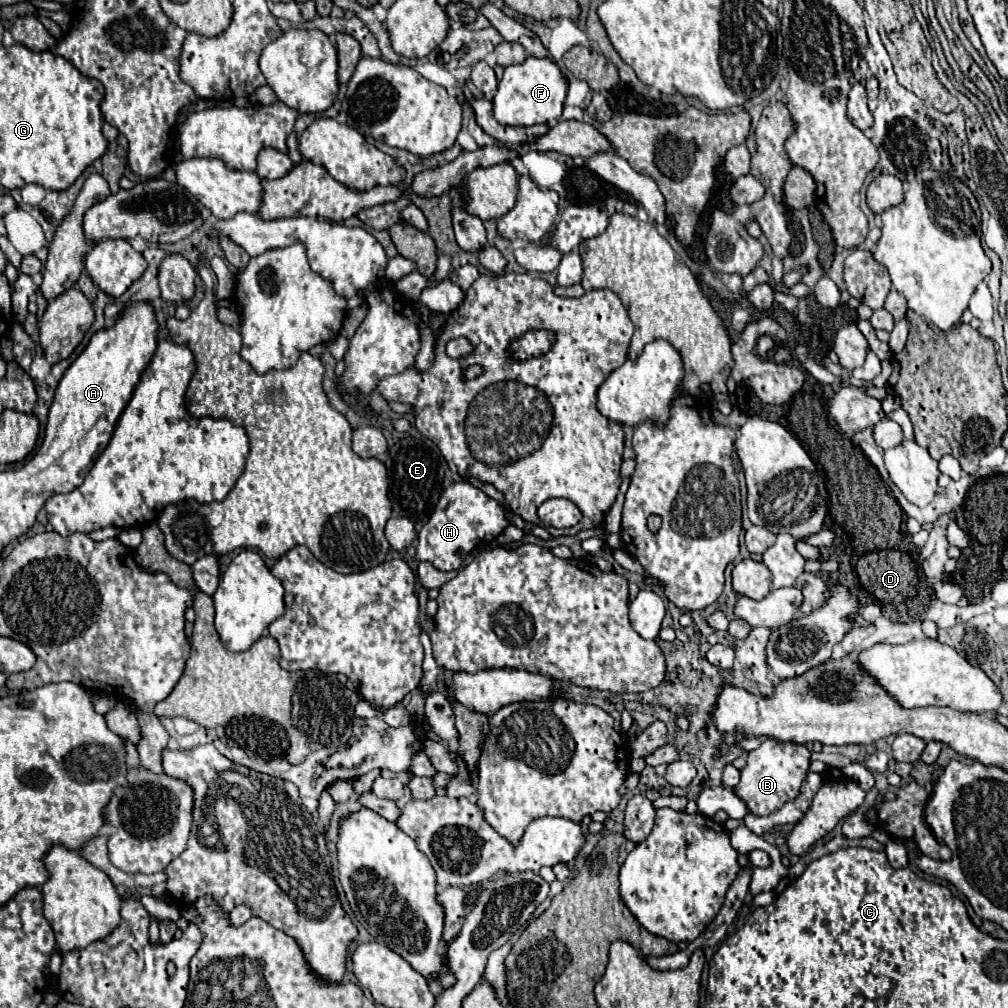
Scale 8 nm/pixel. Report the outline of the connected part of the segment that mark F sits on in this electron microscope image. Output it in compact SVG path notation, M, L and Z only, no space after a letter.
M526 57L520 65L510 65L504 69L504 77L498 83L498 91L492 99L494 117L500 125L530 127L536 123L548 123L562 115L562 105L566 97L566 81L558 65L550 59Z

